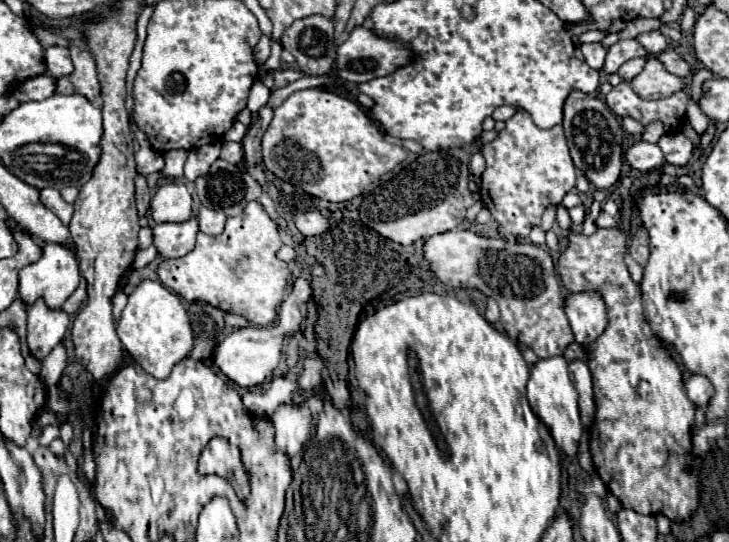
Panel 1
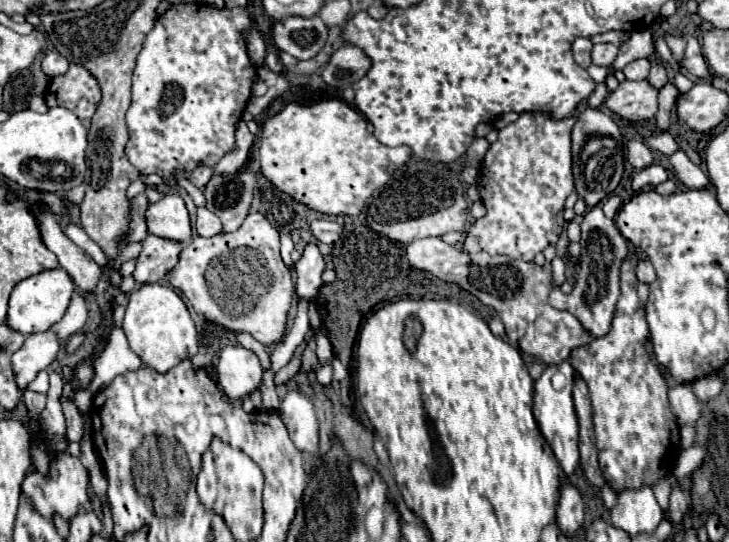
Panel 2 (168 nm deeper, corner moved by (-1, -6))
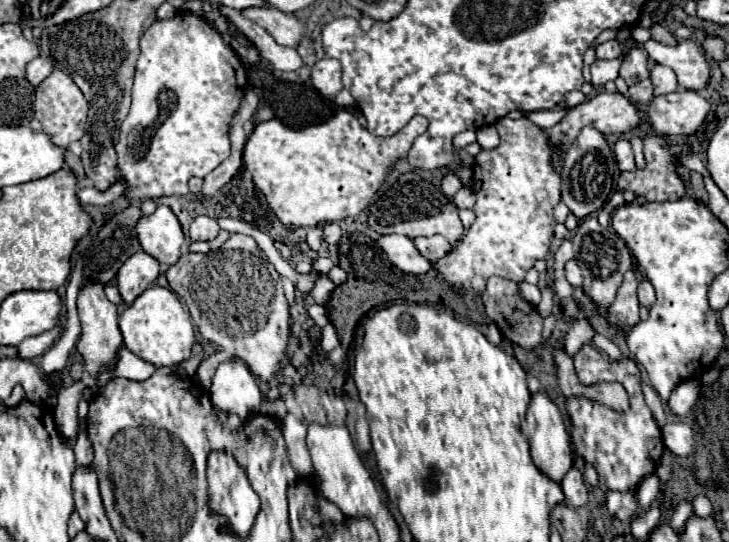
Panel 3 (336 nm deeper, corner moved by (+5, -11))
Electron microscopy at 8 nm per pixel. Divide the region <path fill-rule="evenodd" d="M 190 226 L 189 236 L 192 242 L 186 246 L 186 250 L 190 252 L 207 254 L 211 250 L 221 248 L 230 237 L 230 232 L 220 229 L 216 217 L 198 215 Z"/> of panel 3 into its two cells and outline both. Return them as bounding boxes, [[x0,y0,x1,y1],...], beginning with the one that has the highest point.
[[189,215,220,241],[186,229,230,254]]

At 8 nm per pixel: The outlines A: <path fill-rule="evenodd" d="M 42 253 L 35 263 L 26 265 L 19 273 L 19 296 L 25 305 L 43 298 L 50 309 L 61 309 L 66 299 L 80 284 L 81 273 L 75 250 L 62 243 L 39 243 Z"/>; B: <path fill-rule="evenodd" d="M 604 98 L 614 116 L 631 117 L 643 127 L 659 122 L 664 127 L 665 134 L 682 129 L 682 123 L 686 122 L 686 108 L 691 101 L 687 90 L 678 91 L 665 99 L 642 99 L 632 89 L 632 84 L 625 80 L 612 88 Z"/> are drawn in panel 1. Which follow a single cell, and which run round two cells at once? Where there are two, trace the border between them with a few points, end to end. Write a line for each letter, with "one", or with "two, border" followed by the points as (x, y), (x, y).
A: one
B: one

